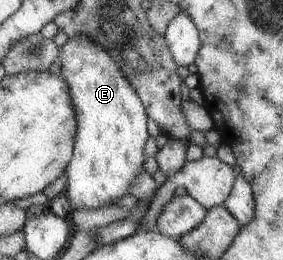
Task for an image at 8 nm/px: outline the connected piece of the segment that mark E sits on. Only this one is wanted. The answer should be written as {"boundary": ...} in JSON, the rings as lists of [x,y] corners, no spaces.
{"boundary":[[[77,34],[69,38],[63,46],[59,47],[58,61],[61,62],[60,76],[65,80],[67,90],[71,94],[71,104],[75,108],[77,120],[71,160],[64,170],[67,174],[67,188],[63,195],[69,199],[73,210],[116,205],[123,196],[129,194],[131,184],[135,184],[135,178],[144,171],[145,143],[150,137],[147,133],[146,106],[143,106],[138,92],[129,84],[127,76],[121,72],[117,60],[109,54],[109,50],[93,42],[89,36]]]}

